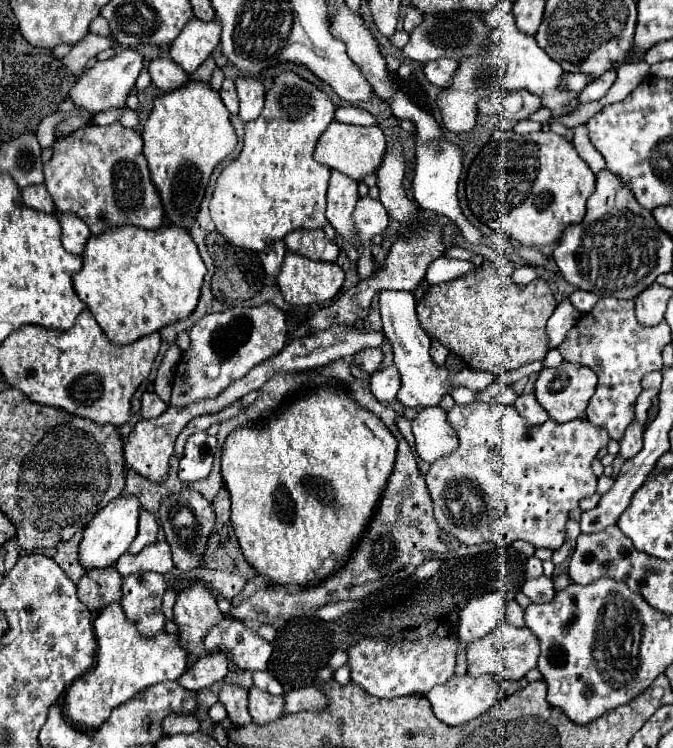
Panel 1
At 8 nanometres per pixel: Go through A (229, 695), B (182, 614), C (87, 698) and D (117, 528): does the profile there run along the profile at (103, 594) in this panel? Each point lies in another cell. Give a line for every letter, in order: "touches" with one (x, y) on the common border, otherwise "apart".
A: apart
B: apart
C: touches (108, 604)
D: touches (100, 568)

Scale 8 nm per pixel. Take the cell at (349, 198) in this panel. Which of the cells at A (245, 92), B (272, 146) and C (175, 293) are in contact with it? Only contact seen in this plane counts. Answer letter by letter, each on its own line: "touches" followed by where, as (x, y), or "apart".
A: apart
B: touches (325, 196)
C: apart

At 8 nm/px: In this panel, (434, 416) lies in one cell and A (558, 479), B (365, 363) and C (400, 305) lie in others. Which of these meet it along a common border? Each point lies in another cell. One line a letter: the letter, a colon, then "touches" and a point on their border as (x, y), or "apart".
A: touches (456, 438)
B: apart
C: touches (428, 406)

